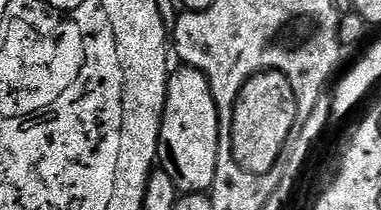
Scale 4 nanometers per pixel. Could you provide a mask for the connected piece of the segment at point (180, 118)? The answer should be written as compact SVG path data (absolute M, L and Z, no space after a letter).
M182 64L170 76L166 89L166 107L160 124L157 165L172 176L182 194L209 191L216 180L218 147L224 141L224 131L218 123L216 100L206 77L196 68Z

